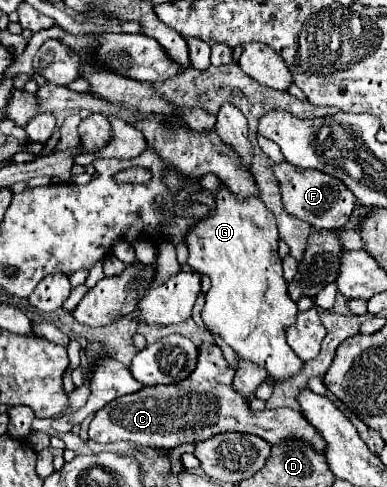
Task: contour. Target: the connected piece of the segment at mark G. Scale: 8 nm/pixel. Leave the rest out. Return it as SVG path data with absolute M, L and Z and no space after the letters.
M225 186L217 194L215 204L217 204L215 212L187 232L187 248L189 248L187 264L193 266L193 270L197 270L199 274L207 274L211 278L211 288L205 294L205 306L201 310L201 318L205 326L213 334L217 334L227 346L231 346L241 360L249 360L265 368L267 378L275 388L281 382L297 376L303 368L303 360L295 356L295 352L285 340L287 328L291 326L291 322L297 320L297 304L289 298L287 282L283 280L281 258L277 256L279 234L275 218L271 216L271 212L267 212L267 208L261 204L259 198L249 198L245 202L235 200L235 196Z

